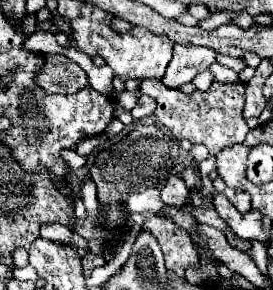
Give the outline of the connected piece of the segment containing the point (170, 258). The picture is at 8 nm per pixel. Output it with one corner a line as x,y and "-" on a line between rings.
161,214
151,216
143,222
141,230
153,234
165,254
165,266
167,270
175,274
185,274
187,266
197,266
199,256
193,248
193,242
185,230
179,230
173,226
173,222

